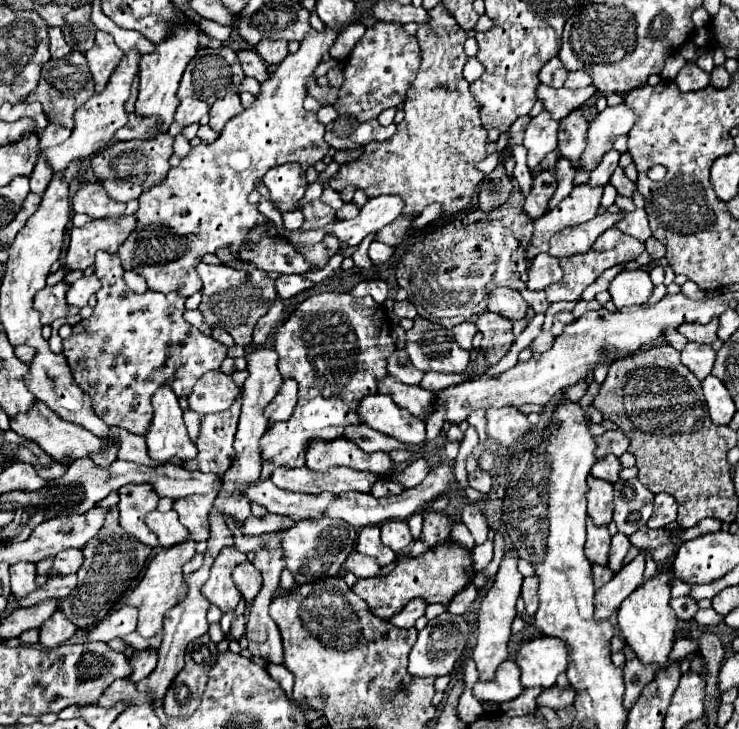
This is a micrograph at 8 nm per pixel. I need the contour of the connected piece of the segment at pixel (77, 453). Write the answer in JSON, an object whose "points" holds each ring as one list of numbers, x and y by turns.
{"points":[[37,401,35,407,27,413,19,413,17,417,11,419,11,429,35,443,41,445,41,449,45,453,49,453,55,461,63,463,73,463,75,459,81,459,81,457,91,457,93,453,103,453,105,451,105,441,97,439,97,435,89,433,87,429,79,427,79,425,73,425,73,423,67,423,63,421,61,417,57,417,57,413,53,413,45,403]]}

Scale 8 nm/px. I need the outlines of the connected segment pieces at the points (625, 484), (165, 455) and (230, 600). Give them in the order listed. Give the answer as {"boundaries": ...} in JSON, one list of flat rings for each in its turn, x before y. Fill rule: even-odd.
{"boundaries":[[[639,479,617,481,613,503,613,521,617,523,619,533,633,535,641,527,645,527,651,517,653,493]],[[157,389,157,393,151,397,151,403,153,419,145,433,149,457,157,463,167,463,171,457,179,457,181,461,197,457,197,447,187,435,183,411,173,389]],[[223,547,223,551,217,555,217,559,211,567,209,581,201,589,201,593,207,597,207,601,211,605,217,605,223,613,235,611,241,601,241,593,237,591,237,587,231,579,231,573,245,559,247,559,247,555,237,551,235,547]]]}

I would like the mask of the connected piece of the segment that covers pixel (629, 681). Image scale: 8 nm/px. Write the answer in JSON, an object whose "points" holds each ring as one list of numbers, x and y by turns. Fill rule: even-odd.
{"points":[[625,645,623,649,625,657,627,657,627,663,623,667,623,673,625,673,625,709,631,709,635,705,635,701,639,699,643,687,653,681,655,673,657,673,657,665,641,665,641,661,637,661,637,655,633,653,633,649,629,649]]}

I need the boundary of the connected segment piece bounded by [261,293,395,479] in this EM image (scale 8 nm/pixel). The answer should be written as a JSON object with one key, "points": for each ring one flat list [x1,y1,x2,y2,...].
{"points":[[319,293,305,299,295,309,295,313,275,331,275,349,279,353,279,373,283,379,291,377,299,383,299,401,289,421,273,423,265,437,261,437,261,479,267,479,277,465,303,467,309,441,331,441,341,437,347,427,361,425,357,407,363,397,377,393,377,383,387,375,387,357,393,353,395,343,391,339,391,325,385,309,371,297,355,299,349,293]]}

